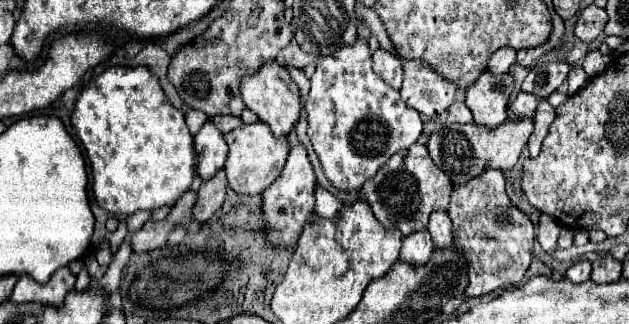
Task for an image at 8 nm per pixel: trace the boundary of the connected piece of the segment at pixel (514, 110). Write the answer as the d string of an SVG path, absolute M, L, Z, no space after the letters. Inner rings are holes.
M520 92L518 98L510 104L508 108L508 118L522 118L522 116L534 116L536 106L542 102L542 98L528 94L528 92Z

